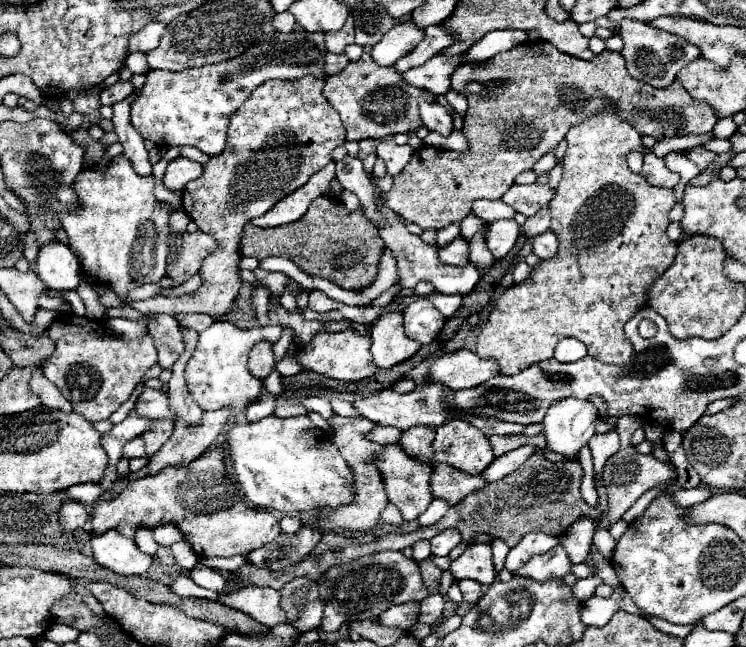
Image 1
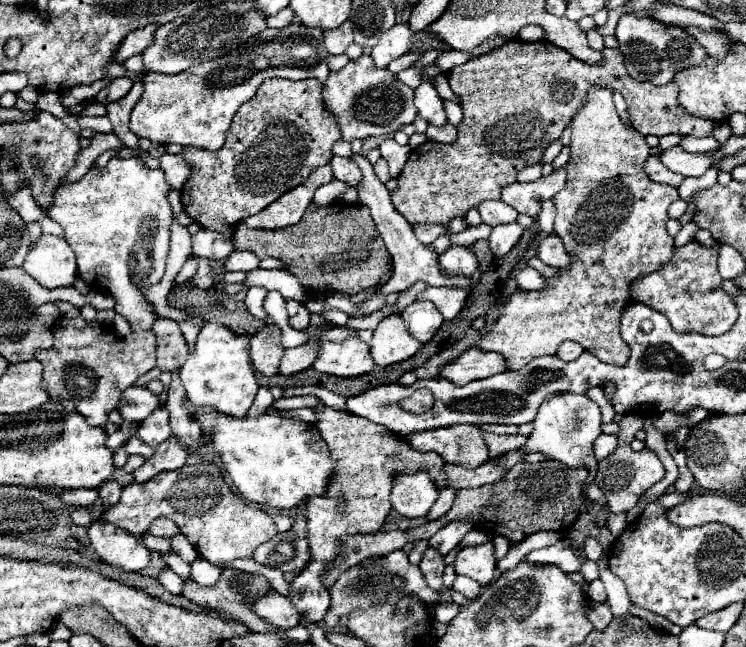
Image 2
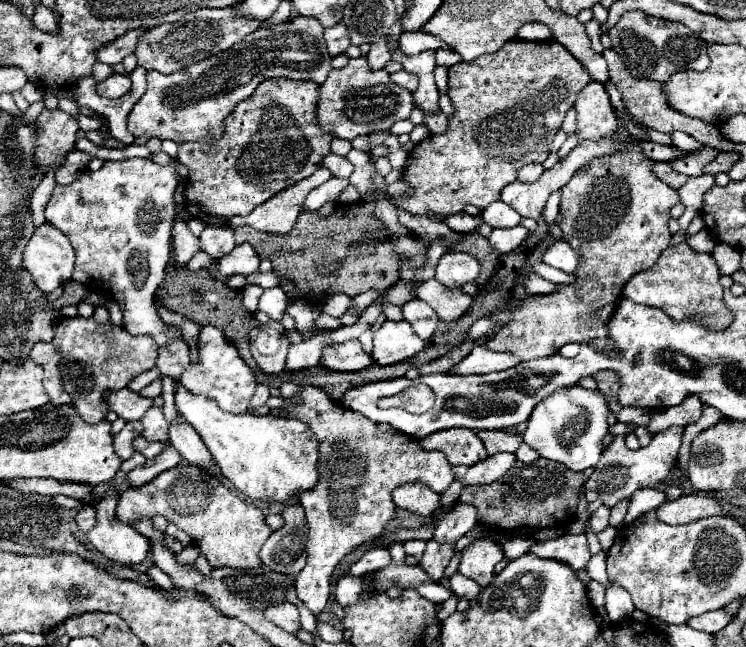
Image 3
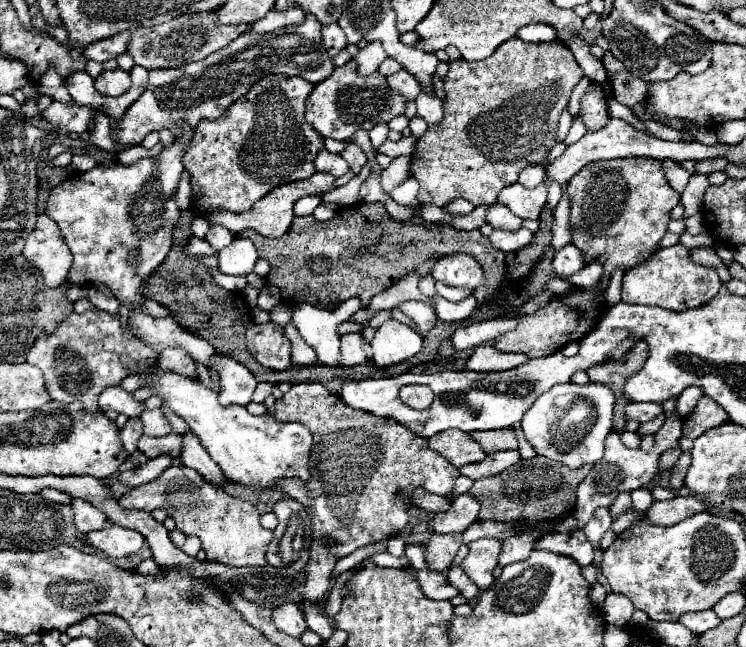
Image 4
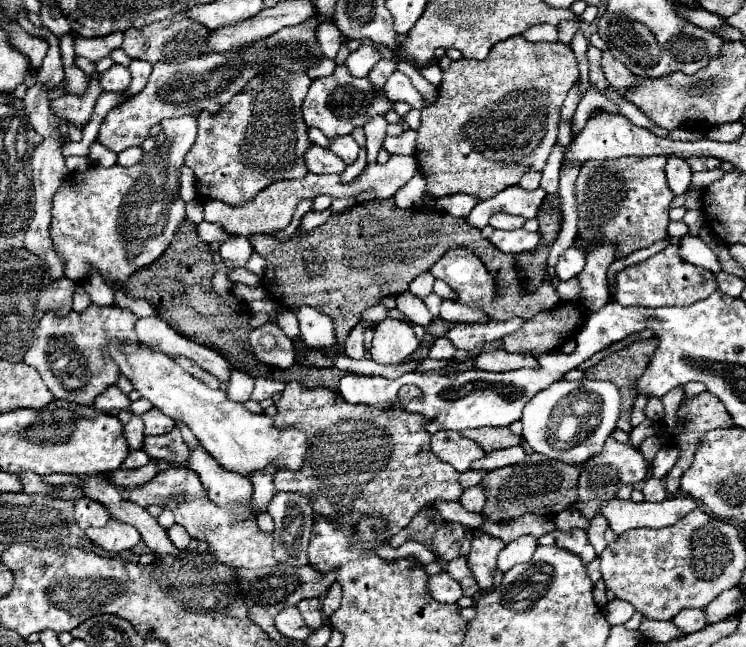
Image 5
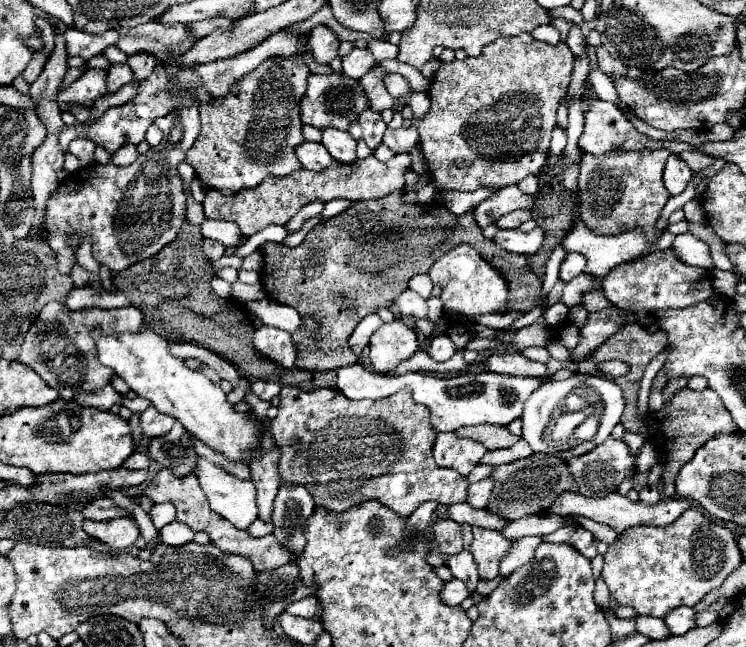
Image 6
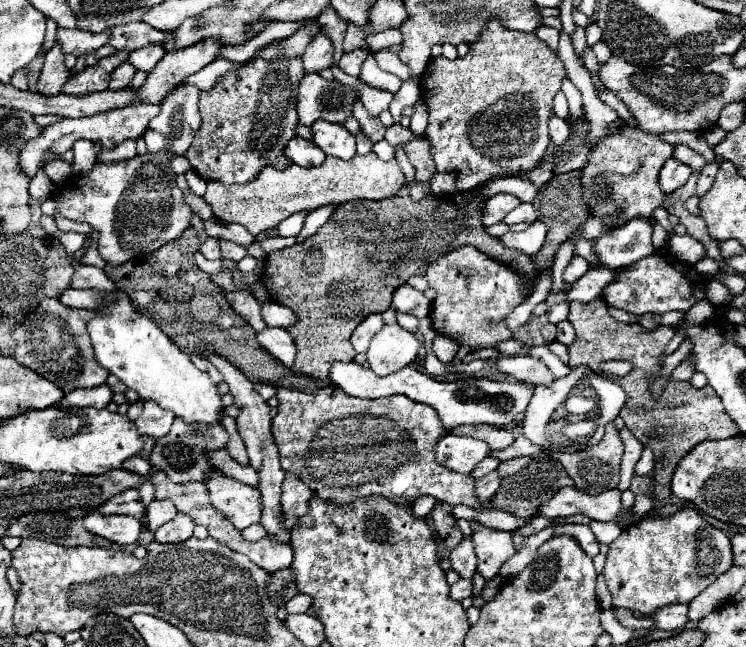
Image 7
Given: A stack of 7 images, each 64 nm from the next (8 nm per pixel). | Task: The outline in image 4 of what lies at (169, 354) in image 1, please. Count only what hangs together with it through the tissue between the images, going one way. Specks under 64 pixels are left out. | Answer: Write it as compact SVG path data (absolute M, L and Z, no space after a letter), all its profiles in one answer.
M166 348L164 352L158 354L158 366L182 376L198 376L196 372L196 364L190 358L188 352L184 352L184 348Z

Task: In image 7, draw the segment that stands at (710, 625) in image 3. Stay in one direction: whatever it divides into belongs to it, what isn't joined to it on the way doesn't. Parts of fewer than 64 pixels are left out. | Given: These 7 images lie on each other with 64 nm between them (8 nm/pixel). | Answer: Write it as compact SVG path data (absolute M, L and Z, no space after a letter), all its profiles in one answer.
M672 604L668 608L660 608L656 616L652 616L660 630L678 630L684 628L688 622L688 606L686 604Z

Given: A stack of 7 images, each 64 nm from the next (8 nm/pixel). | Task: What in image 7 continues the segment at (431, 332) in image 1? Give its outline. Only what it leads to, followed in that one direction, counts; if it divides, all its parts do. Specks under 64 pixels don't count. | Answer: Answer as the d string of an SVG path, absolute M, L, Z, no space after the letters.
M408 284L396 288L394 298L392 298L392 308L398 312L404 312L404 314L412 314L416 318L424 318L430 314L428 298Z

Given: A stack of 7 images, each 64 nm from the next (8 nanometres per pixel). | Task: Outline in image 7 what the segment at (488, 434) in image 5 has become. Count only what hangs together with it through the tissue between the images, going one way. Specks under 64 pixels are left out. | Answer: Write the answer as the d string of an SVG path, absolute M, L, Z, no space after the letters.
M480 424L480 426L460 426L452 430L456 436L472 436L478 440L484 440L490 450L502 450L506 446L510 446L516 438L512 436L510 430L506 428L496 428L490 424Z

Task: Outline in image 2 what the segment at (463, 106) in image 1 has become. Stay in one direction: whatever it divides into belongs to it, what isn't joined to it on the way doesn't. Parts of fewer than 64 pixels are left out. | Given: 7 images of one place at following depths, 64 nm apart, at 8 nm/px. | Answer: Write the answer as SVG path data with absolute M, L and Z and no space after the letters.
M440 76L436 82L438 82L438 84L436 84L436 88L438 88L438 94L440 94L440 98L442 98L442 100L452 100L452 102L460 104L460 98L452 92L450 84L446 82L446 76Z

